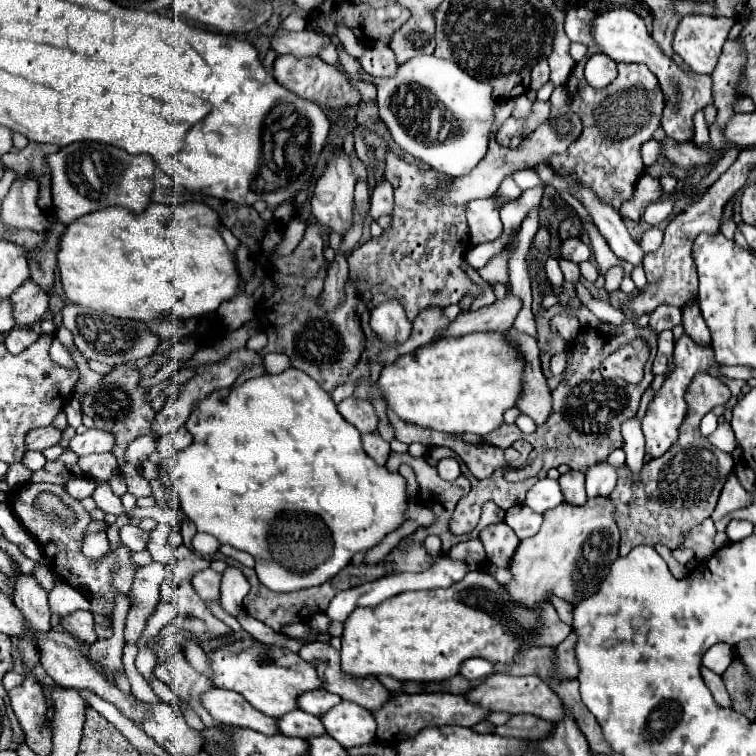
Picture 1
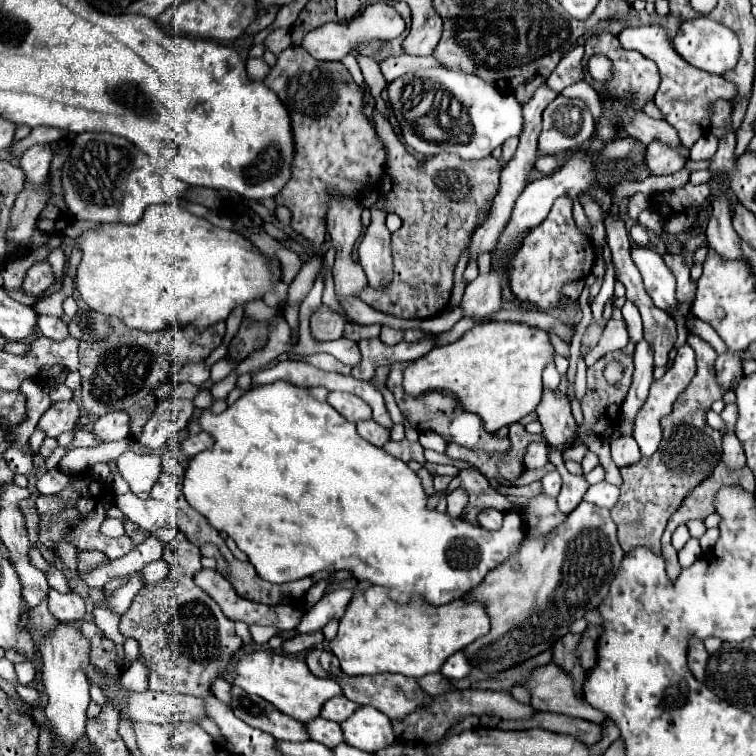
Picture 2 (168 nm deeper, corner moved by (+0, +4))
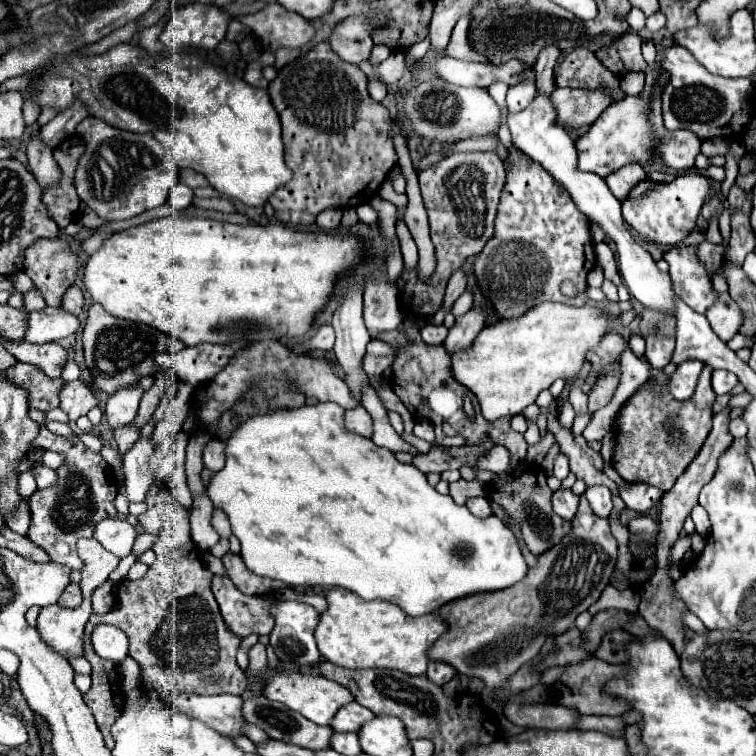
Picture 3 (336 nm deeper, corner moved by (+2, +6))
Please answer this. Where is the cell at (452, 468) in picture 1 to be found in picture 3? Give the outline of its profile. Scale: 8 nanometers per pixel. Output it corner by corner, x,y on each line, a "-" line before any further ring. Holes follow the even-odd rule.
417,421
415,423
415,429
413,429
413,433
415,433
415,437
419,437
419,439
425,439
425,441
429,441
429,443
433,443
435,441
435,435
433,435
433,425
429,423
429,421

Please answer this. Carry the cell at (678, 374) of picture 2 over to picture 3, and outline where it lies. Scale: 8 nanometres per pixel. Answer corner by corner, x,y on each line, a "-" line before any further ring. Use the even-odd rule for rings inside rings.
695,359
683,361
677,365
677,369
671,375
671,379
667,381
667,385
659,387
657,391
661,393
665,389
673,399
685,401
695,393
695,385
697,385
697,377
699,377
701,369
703,369
701,361
695,361

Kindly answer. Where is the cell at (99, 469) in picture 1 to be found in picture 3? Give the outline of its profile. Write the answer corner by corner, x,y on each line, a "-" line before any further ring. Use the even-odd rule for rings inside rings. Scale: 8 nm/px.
45,451
41,463
43,463
45,467
49,467
49,469
59,469
59,467
65,463
65,459
67,459
67,457
65,457
63,453
57,453
57,451

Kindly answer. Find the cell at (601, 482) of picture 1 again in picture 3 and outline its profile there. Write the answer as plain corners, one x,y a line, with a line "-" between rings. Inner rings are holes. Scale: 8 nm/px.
603,485
587,487
585,497
587,497
587,501
589,501
595,515
609,517
611,509
613,509
613,503
611,503
611,491
607,487
603,487

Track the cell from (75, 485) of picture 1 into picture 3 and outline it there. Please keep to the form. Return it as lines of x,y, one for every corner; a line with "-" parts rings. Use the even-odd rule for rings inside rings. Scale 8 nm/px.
37,467
35,481
37,481
37,489
49,489
57,483
57,473
53,469
47,469
47,467

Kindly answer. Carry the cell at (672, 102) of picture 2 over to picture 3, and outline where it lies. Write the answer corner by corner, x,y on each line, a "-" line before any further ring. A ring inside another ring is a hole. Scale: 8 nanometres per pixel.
679,45
663,47
659,55
661,67
669,73
669,85
663,89
663,121
667,129
689,129
699,139
743,135
751,119
751,91
749,79
725,79
709,73
693,55

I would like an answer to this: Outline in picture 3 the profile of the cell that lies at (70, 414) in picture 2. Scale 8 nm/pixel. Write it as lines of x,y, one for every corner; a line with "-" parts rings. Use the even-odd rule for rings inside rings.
71,381
65,383
59,391
59,409
63,409
69,417
69,421
77,421
81,415
87,415
89,409
97,405
97,399
93,391
81,383
81,381

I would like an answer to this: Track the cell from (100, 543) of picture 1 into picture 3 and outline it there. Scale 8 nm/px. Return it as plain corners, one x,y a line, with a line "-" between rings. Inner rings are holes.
107,580
101,586
96,588
92,594
92,608
94,613
106,613
112,609
115,604
113,589
115,582

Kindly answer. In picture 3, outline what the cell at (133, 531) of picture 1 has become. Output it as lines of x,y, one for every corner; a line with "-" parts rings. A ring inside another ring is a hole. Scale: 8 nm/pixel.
41,427
41,433
37,435
37,441
33,441
33,447
45,449
45,451
59,451
69,457
61,469
57,469
57,485
53,489
35,491
29,499
31,507
31,527
27,537
45,549
53,563
65,563
69,569
79,569
81,561
75,551
75,543
81,537
93,537
95,527
101,519
115,517
117,509
113,505
113,499
117,495
117,479
113,477
107,461
99,455
87,449
81,439
63,439
59,435
53,435
49,429

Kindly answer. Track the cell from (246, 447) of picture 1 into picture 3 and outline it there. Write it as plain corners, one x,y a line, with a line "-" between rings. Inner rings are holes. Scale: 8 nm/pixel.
337,403
303,405
299,409
275,409
263,415
257,413
249,417
245,423
235,427
229,439
225,441
225,467
211,475
205,493
211,499
213,507
221,509
229,517
231,531
241,543
241,557
247,569
261,577
279,579
289,587
345,587
363,599
387,599
399,605
409,615
425,615
435,613
443,603
449,603
457,597
473,595
477,591
505,589
521,581
527,573
527,563
517,547
511,529
507,529
507,525
497,515
491,515
487,519
473,517
465,505
457,505
449,495
439,495
427,483
425,475
419,469
415,469
413,465
399,463
389,449
377,447
371,439
365,439
357,433
349,433
349,429
345,427
345,409

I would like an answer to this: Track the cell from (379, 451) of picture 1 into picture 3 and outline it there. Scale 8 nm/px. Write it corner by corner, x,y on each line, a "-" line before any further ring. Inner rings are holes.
363,407
349,409
349,411
345,413
345,425
347,425
349,431
359,433
359,435
363,435
363,437
371,437
371,435
373,435
371,415
369,415

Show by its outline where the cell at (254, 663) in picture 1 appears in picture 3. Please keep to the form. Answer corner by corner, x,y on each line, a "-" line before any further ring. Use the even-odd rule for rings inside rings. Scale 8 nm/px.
271,671
269,677
265,677
263,681
263,695
271,701
279,701
287,705
289,709
301,713
305,719
317,725
327,725
331,717
337,713
337,709
353,701
353,695
343,685
323,675
307,675
299,671

